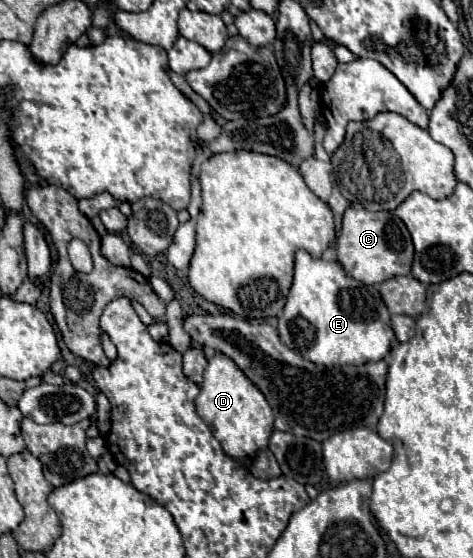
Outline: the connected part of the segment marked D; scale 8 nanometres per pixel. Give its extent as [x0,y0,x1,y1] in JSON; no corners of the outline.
[194,354,274,460]

